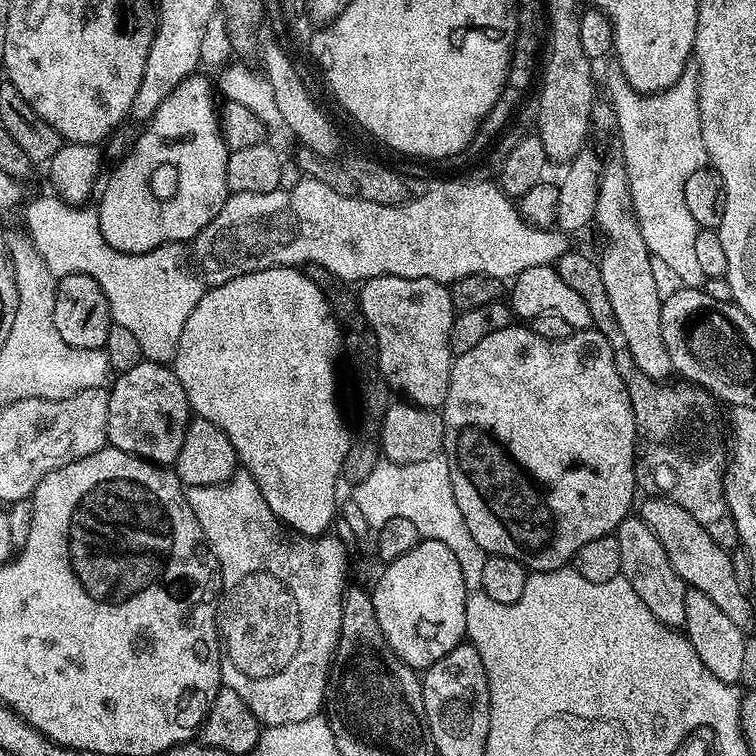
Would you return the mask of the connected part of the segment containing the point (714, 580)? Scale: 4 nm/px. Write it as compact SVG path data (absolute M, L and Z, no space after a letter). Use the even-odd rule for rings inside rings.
M649 495L649 500L641 508L638 508L640 519L644 520L650 530L662 542L666 550L666 558L670 558L670 566L681 578L688 588L698 590L722 610L722 614L728 615L730 622L734 622L739 628L747 629L752 620L752 604L744 597L745 589L734 578L734 566L729 549L718 546L698 522L694 522L691 514L686 514L682 506L678 506L672 500L666 500L663 496Z

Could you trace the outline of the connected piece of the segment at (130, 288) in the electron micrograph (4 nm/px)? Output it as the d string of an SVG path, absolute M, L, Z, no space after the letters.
M51 195L34 201L24 216L25 222L28 223L28 237L42 256L42 262L57 278L72 274L86 274L94 278L94 282L102 286L106 302L110 302L112 323L126 326L126 330L134 334L138 346L142 346L144 359L153 360L156 364L171 365L176 359L178 338L182 338L182 326L186 326L186 318L194 314L194 306L198 306L206 291L203 279L193 269L193 273L188 269L188 264L184 261L184 252L180 249L183 247L179 243L169 242L149 252L119 252L110 247L106 238L102 238L100 218L95 207L68 204L60 199L59 195Z

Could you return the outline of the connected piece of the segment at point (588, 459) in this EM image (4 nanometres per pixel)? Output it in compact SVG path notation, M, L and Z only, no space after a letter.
M520 327L524 328L496 328L493 332L483 333L478 346L473 346L471 350L466 350L466 354L453 359L450 386L442 409L445 426L442 452L450 466L450 482L454 486L458 510L462 510L462 518L466 518L466 530L470 530L474 542L478 542L478 546L482 546L489 556L514 558L514 562L527 568L529 573L549 572L571 565L578 550L582 550L586 542L613 535L617 526L633 511L632 499L638 489L638 437L630 394L618 374L610 342L603 334L595 330L576 330L568 334L572 336L565 340L547 340L531 332L528 329L531 327Z

